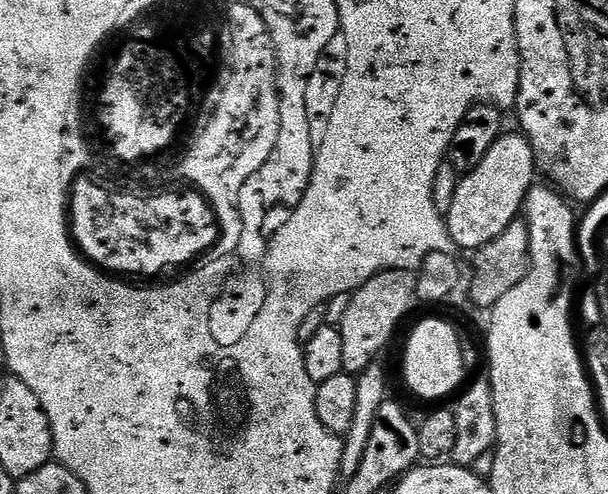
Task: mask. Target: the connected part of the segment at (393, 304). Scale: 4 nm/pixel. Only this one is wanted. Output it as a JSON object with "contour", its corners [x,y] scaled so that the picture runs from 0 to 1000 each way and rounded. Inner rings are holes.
{"contour":[[[646,543],[641,551],[625,551],[609,563],[579,593],[569,644],[556,658],[563,676],[563,733],[566,753],[590,757],[613,743],[618,719],[637,700],[651,672],[651,662],[664,648],[664,638],[686,613],[684,559]]]}

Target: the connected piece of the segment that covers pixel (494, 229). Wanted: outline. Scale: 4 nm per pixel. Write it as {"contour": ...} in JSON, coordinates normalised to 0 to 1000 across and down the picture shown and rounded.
{"contour":[[[831,265],[813,296],[806,296],[799,320],[786,328],[783,342],[752,362],[747,409],[740,409],[740,425],[734,431],[735,484],[757,502],[775,506],[813,490],[813,482],[857,435],[868,389],[878,379],[880,364],[875,362],[880,356],[885,356],[885,342],[872,287],[854,265]]]}

